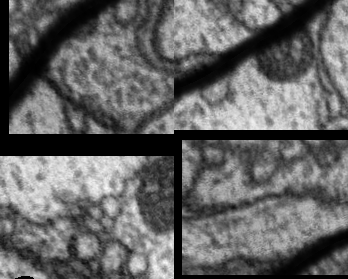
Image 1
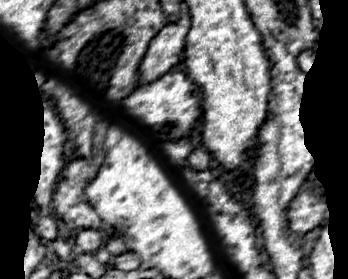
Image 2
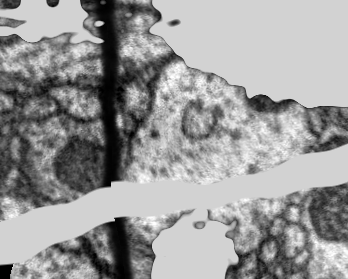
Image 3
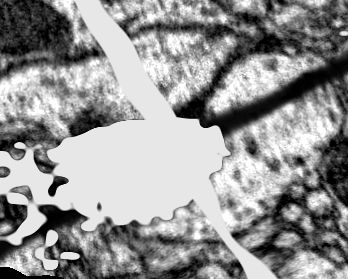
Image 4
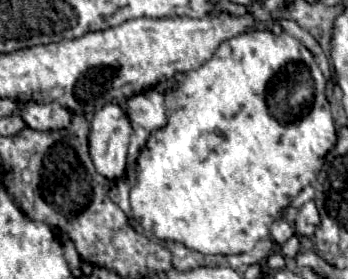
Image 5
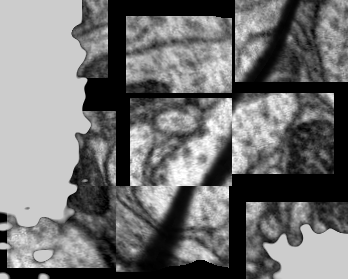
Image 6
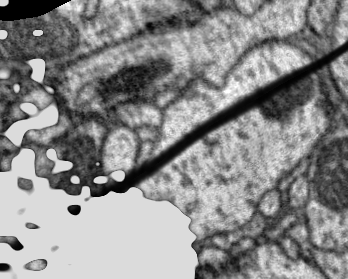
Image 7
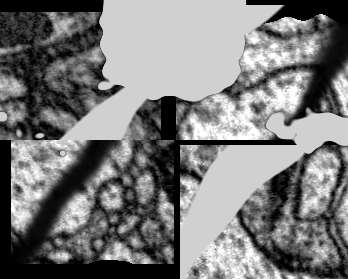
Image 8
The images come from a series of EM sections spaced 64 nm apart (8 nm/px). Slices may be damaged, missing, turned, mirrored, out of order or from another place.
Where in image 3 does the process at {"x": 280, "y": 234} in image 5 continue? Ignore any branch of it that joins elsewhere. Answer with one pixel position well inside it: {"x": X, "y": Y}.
{"x": 269, "y": 253}

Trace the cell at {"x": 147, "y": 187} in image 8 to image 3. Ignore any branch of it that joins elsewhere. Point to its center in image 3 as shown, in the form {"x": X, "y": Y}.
{"x": 295, "y": 239}

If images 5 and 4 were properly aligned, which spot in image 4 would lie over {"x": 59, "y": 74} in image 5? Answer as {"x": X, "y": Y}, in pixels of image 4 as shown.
{"x": 55, "y": 108}

